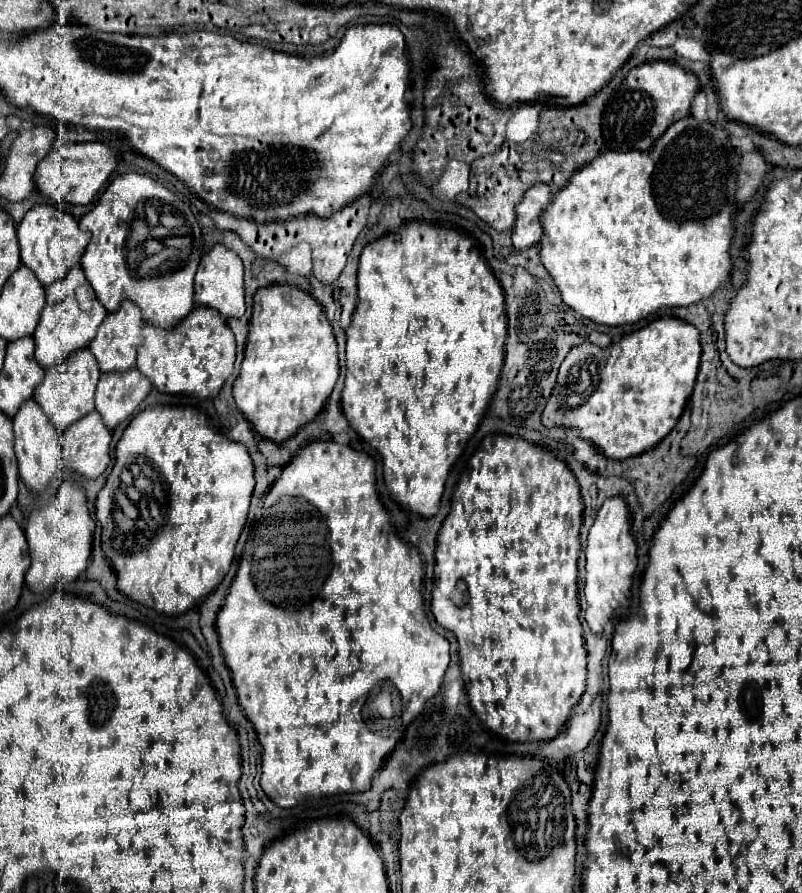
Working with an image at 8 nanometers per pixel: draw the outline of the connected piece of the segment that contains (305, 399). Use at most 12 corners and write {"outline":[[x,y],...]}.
{"outline":[[256,291],[232,389],[284,443],[336,385],[332,325],[312,295]]}

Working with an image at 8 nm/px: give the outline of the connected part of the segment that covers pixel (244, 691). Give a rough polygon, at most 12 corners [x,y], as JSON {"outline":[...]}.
{"outline":[[308,443],[216,617],[260,785],[364,793],[450,663],[374,459]]}

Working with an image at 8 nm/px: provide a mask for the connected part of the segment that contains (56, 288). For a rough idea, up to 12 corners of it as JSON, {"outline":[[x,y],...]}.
{"outline":[[80,267],[48,287],[32,337],[52,369],[88,347],[108,311]]}

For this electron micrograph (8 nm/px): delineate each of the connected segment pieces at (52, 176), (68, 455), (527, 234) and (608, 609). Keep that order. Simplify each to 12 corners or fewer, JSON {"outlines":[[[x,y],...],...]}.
{"outlines":[[[72,143],[38,163],[34,187],[88,205],[116,169],[104,143]],[[96,411],[62,435],[62,467],[98,479],[112,435]],[[530,187],[516,205],[512,245],[528,249],[540,239],[540,207],[552,193]],[[624,499],[588,533],[586,623],[602,635],[628,607],[636,543]]]}

